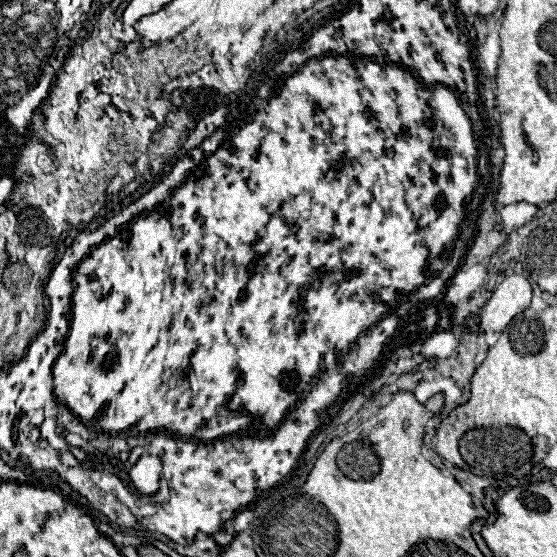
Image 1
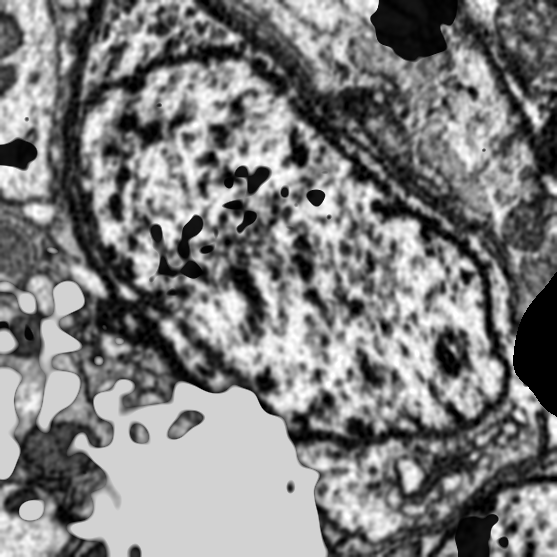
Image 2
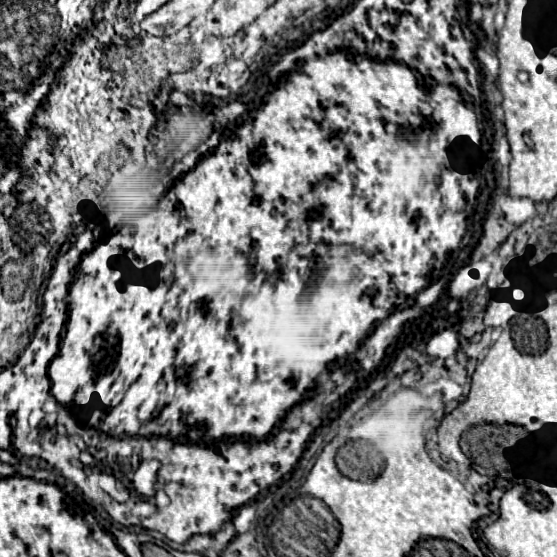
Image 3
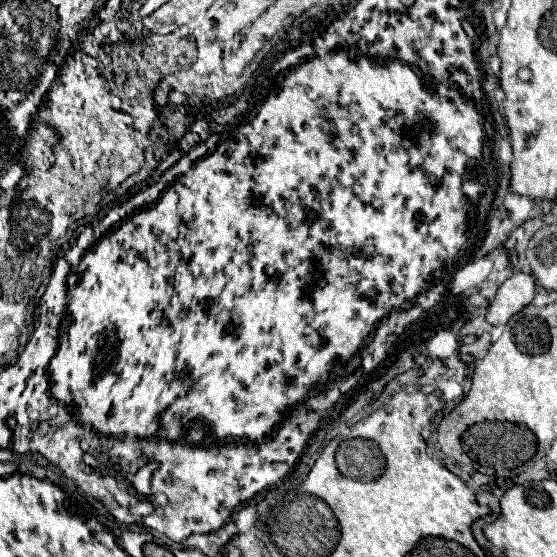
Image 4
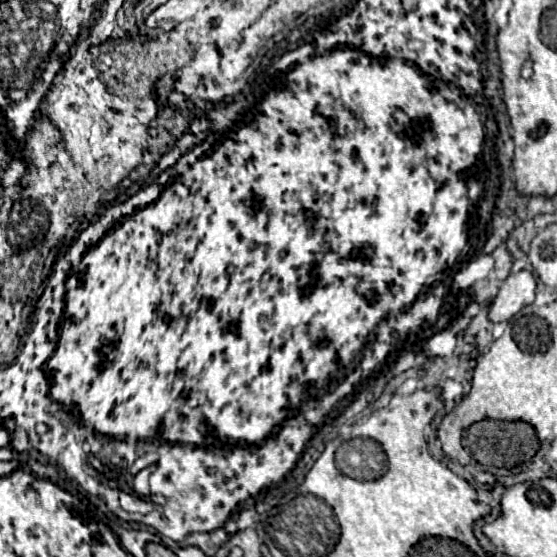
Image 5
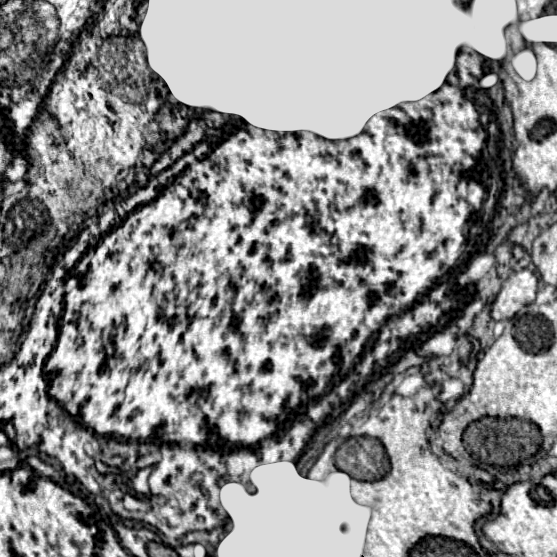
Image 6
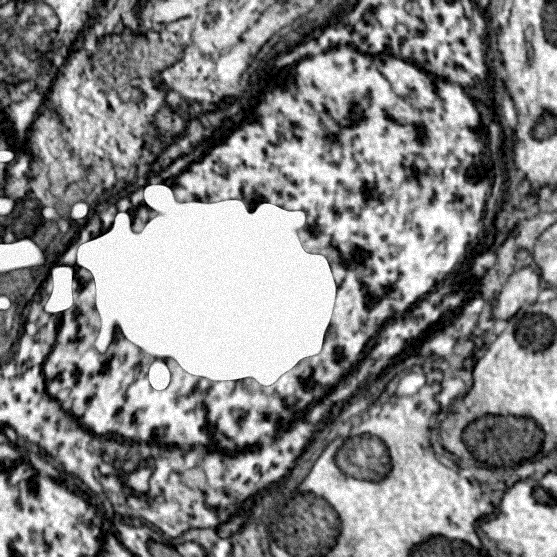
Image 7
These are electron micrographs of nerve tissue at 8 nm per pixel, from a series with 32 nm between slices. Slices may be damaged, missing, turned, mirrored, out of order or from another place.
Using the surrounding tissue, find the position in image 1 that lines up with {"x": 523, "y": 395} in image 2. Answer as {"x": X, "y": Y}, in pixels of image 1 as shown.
{"x": 33, "y": 395}

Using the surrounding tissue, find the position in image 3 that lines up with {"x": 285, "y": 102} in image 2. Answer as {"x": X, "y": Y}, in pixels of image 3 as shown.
{"x": 271, "y": 102}

